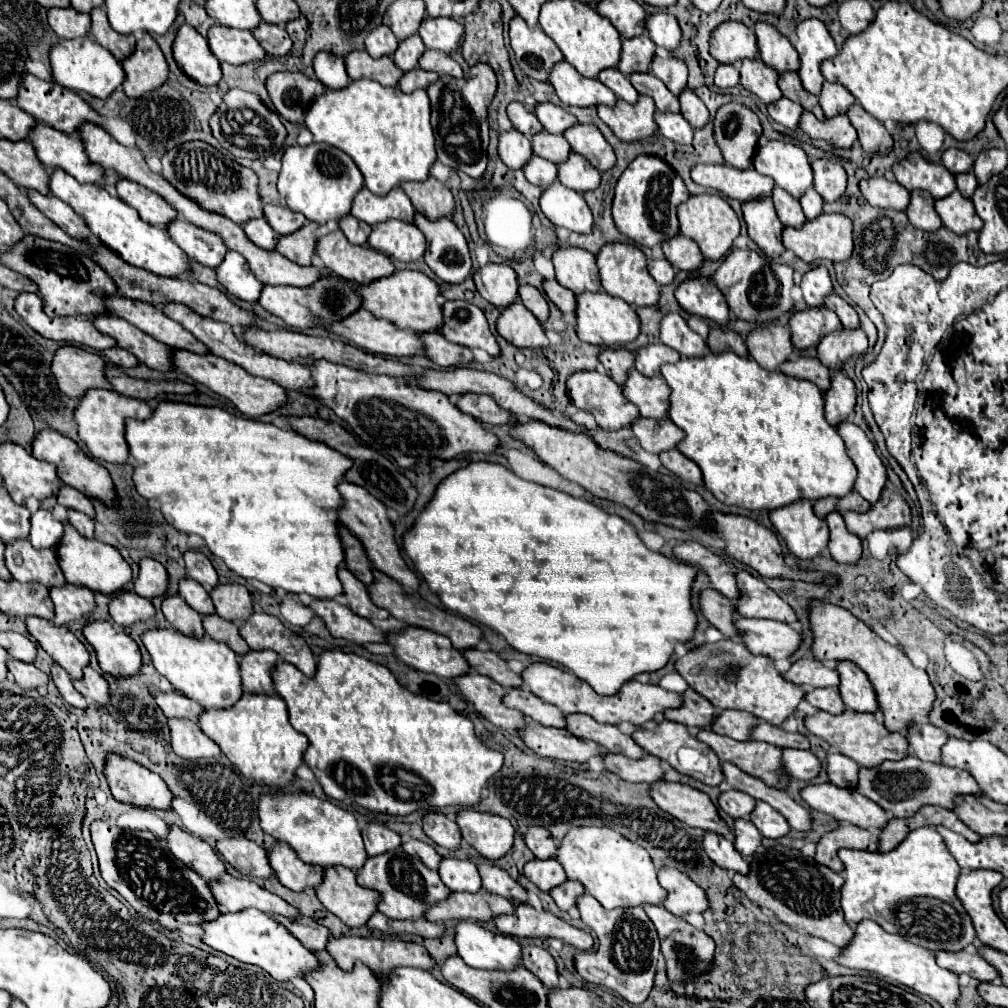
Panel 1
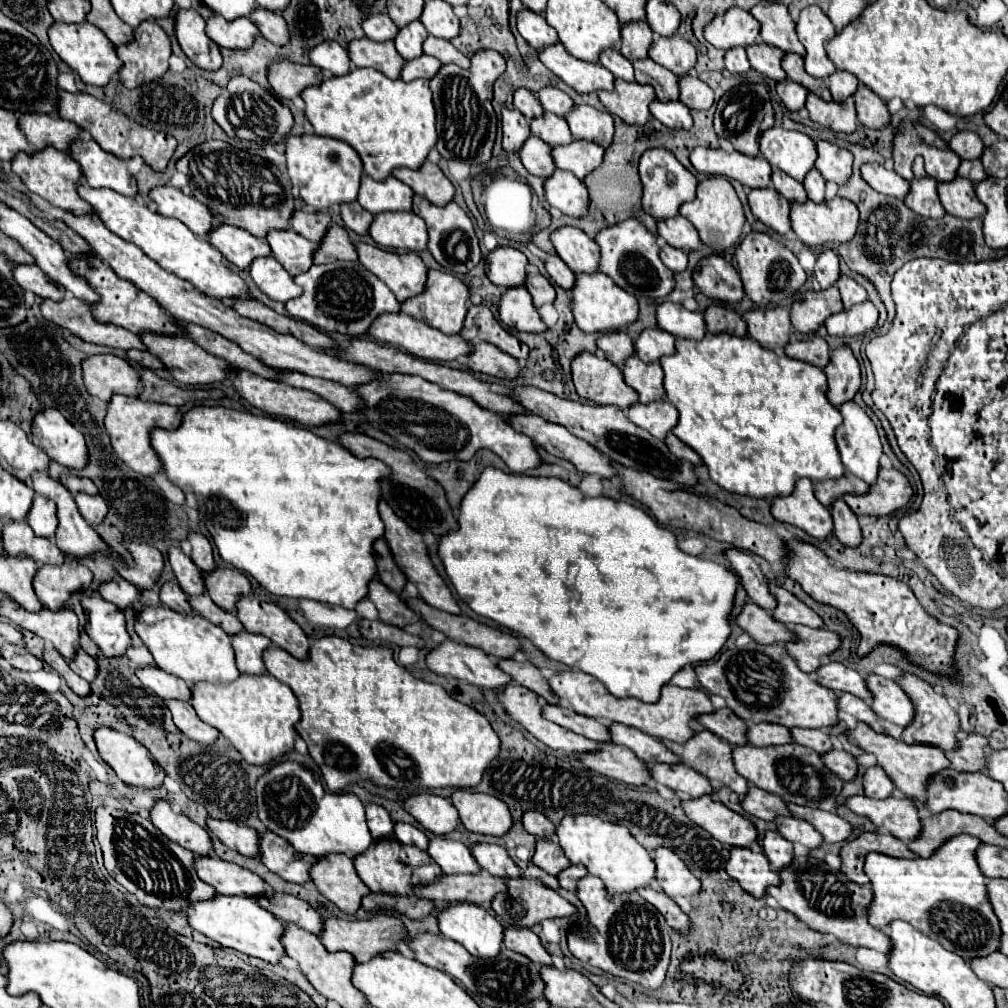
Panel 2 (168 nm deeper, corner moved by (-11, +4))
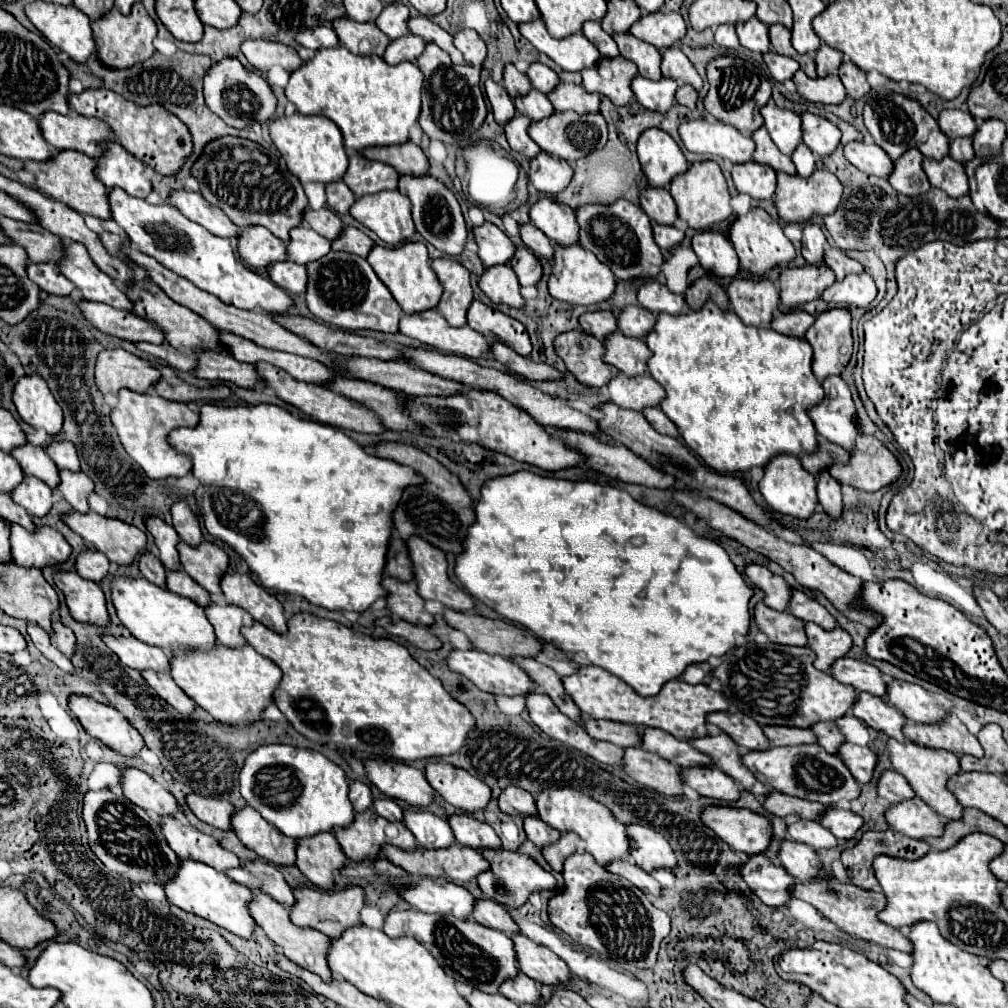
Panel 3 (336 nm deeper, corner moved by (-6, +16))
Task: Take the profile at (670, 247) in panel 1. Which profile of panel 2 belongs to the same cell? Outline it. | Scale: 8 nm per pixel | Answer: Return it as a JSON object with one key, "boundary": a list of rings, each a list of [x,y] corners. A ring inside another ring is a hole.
{"boundary":[[[677,214],[673,218],[659,220],[657,232],[669,246],[675,246],[675,248],[681,248],[681,250],[695,250],[701,244],[697,230],[681,214]]]}

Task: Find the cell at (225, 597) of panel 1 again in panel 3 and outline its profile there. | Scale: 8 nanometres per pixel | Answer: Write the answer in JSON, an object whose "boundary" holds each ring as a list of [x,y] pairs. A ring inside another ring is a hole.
{"boundary":[[[186,542],[178,544],[180,562],[186,574],[190,574],[210,594],[220,594],[220,580],[228,568],[228,554],[210,542],[202,542],[198,548],[190,548]]]}

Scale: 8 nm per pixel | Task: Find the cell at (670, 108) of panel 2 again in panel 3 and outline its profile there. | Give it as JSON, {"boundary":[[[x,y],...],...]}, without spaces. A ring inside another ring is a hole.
{"boundary":[[[642,76],[632,80],[632,90],[638,98],[638,102],[648,108],[648,110],[656,110],[656,112],[668,112],[674,104],[674,94],[676,94],[678,84],[670,78],[662,78],[658,82],[654,80],[646,80]]]}

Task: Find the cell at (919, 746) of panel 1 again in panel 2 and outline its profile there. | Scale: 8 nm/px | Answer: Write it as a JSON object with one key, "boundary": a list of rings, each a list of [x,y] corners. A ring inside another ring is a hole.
{"boundary":[[[969,734],[959,742],[959,748],[953,752],[945,752],[951,760],[951,766],[959,772],[985,772],[983,754],[987,756],[989,740],[981,734]]]}

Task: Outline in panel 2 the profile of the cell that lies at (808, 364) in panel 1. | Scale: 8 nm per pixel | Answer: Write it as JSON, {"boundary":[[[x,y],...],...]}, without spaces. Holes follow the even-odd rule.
{"boundary":[[[817,334],[807,336],[803,340],[791,340],[787,344],[787,348],[785,348],[785,354],[791,356],[791,358],[797,358],[797,360],[815,364],[819,368],[825,368],[827,362],[829,362],[827,342]]]}

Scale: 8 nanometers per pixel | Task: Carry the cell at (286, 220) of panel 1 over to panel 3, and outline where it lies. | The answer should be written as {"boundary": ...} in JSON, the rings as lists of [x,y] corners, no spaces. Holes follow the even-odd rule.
{"boundary":[[[306,208],[302,214],[302,220],[304,220],[304,224],[308,224],[312,230],[326,236],[328,240],[334,240],[334,236],[338,236],[338,232],[342,232],[342,228],[344,228],[340,216],[336,212],[332,212],[330,208],[320,208],[320,210]]]}

